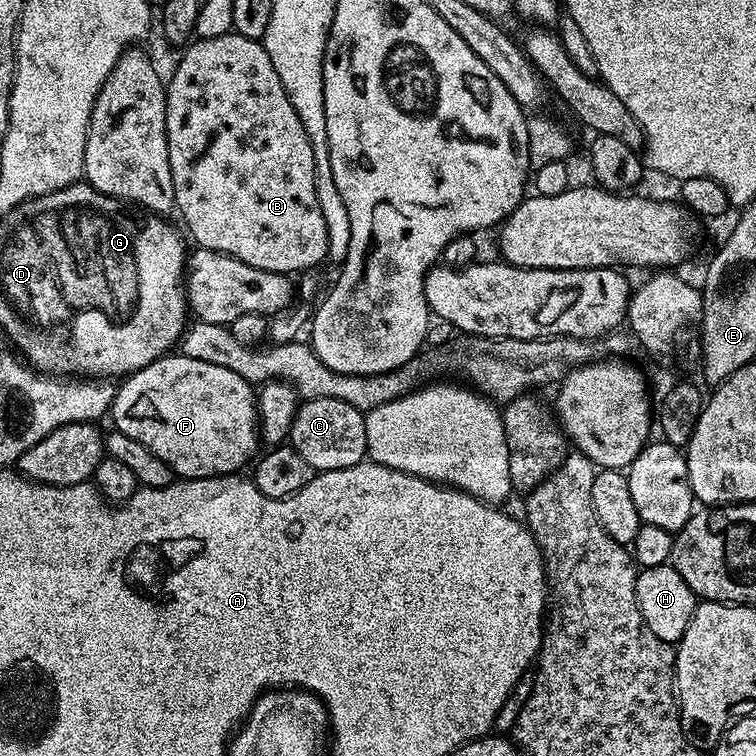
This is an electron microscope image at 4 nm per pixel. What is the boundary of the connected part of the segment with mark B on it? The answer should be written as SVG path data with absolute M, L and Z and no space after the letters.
M229 30L218 38L193 39L183 49L184 57L176 64L172 77L166 80L166 134L168 135L168 157L170 158L170 174L174 182L175 211L180 212L184 224L188 227L187 235L197 241L199 247L221 252L227 256L246 262L246 266L254 266L267 272L304 272L315 264L325 263L328 255L326 242L326 222L322 222L322 210L318 206L318 194L314 190L314 150L310 146L310 138L298 122L298 114L294 114L294 106L290 106L290 98L286 90L282 90L282 81L274 70L274 62L270 62L270 54L266 54L263 43L239 36Z

